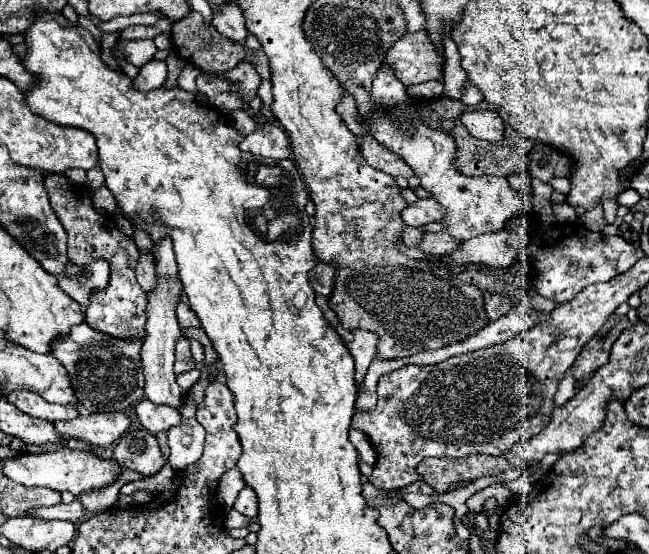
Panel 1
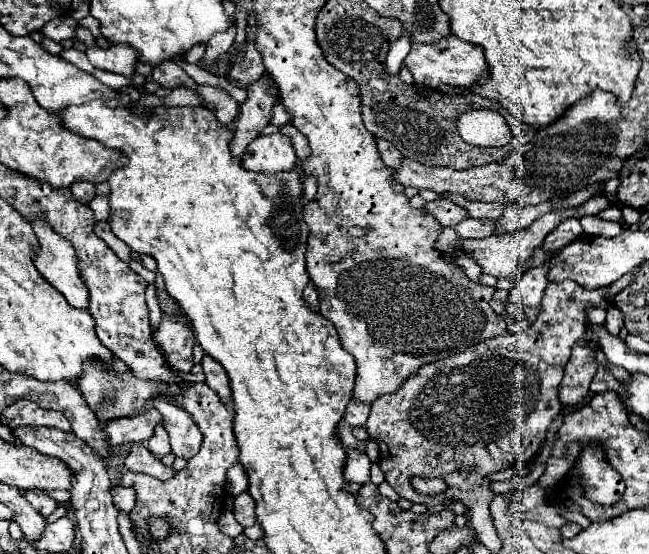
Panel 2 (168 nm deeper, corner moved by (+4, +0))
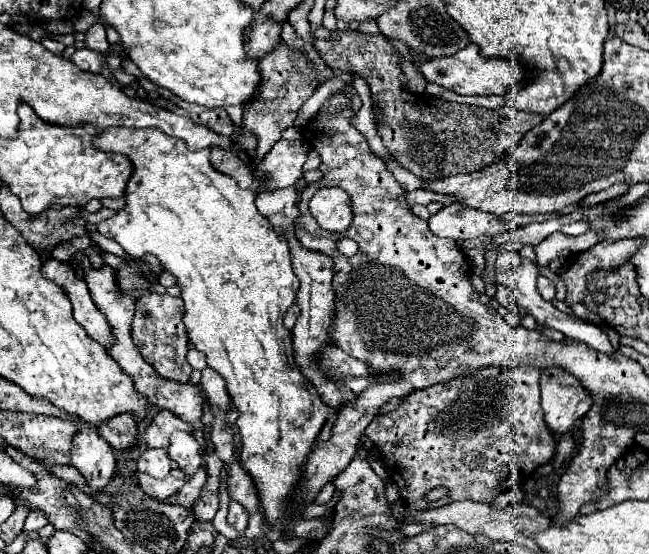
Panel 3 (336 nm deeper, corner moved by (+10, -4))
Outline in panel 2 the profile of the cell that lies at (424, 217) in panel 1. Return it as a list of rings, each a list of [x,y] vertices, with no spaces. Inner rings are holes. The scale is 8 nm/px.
[[[443,198],[427,202],[425,204],[425,212],[435,216],[441,226],[455,226],[457,222],[461,222],[461,220],[465,220],[469,216],[463,208],[459,208],[451,200],[443,200]]]

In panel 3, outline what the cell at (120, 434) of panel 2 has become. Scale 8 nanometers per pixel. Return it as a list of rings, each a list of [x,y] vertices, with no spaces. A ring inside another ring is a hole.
[[[161,410],[155,420],[151,420],[151,424],[147,424],[145,432],[143,432],[143,442],[147,448],[167,448],[171,434],[175,430],[185,430],[189,434],[193,434],[193,426],[185,424],[181,418],[173,416],[173,412],[169,410]]]

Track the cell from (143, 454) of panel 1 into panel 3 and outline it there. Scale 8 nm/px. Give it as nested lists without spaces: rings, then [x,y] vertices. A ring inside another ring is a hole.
[[[137,472],[137,478],[141,482],[143,492],[147,492],[149,496],[159,498],[159,500],[165,500],[165,498],[177,494],[181,490],[181,486],[185,484],[185,478],[183,480],[175,480],[173,476],[167,476],[163,480],[157,480],[157,478],[151,478],[151,476],[145,476],[145,474]]]

